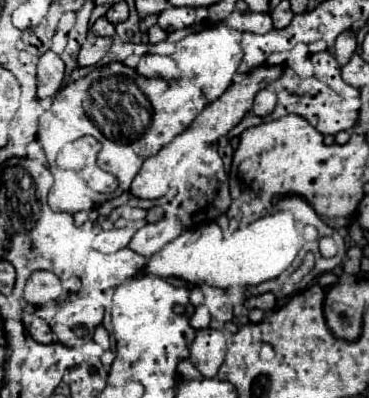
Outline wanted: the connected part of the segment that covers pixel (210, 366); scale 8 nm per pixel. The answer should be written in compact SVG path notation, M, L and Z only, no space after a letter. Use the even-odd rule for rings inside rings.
M198 329L190 345L190 361L202 375L214 377L226 359L226 333L214 329Z

